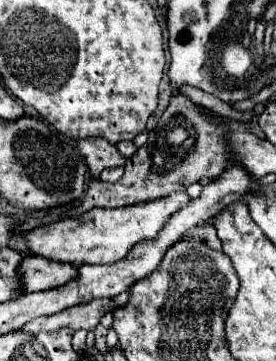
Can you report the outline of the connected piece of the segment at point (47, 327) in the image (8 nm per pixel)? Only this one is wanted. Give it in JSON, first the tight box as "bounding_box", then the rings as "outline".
{"bounding_box":[23,298,117,334],"outline":[[[93,298],[91,302],[83,302],[77,304],[73,308],[61,310],[57,314],[51,316],[41,316],[35,318],[33,322],[29,322],[23,330],[31,330],[33,334],[45,330],[45,332],[53,332],[59,330],[63,326],[71,328],[71,330],[95,330],[95,326],[99,324],[99,318],[107,312],[113,312],[117,306],[113,302],[113,298]]]}

